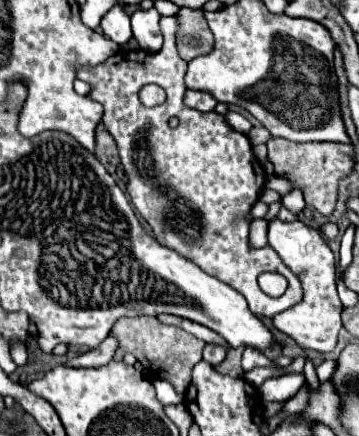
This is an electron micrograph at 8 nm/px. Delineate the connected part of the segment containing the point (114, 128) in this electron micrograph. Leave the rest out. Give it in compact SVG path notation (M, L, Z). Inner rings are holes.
M161 16L161 32L163 32L163 48L159 52L145 52L145 50L125 50L117 52L105 62L93 66L93 68L79 68L77 78L85 80L91 86L91 92L87 94L95 102L103 104L103 124L107 132L115 138L123 170L127 174L127 192L131 196L131 202L139 210L139 214L149 222L153 228L153 234L157 242L163 246L175 250L183 258L195 262L201 266L207 274L223 280L225 284L233 286L235 290L243 292L249 308L257 314L267 318L273 318L275 314L287 310L289 306L303 300L303 288L299 278L291 272L289 266L283 264L279 254L267 244L263 248L253 248L249 244L249 226L251 226L251 210L257 202L263 184L265 184L265 170L255 158L251 150L251 142L245 134L233 130L223 114L213 112L199 112L195 108L187 108L183 104L185 96L185 66L187 62L177 54L175 46L175 34L179 28L179 18L175 16ZM143 84L159 84L167 92L167 100L161 106L145 108L137 92ZM169 116L179 116L179 124L175 128L169 126ZM261 272L279 272L289 280L289 286L283 296L271 298L267 296L259 284L257 276Z

